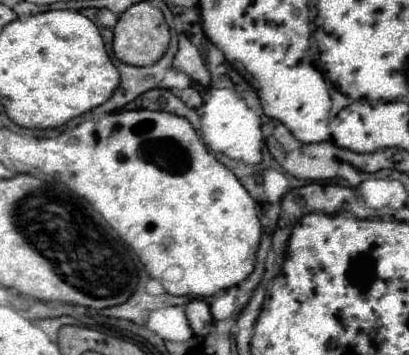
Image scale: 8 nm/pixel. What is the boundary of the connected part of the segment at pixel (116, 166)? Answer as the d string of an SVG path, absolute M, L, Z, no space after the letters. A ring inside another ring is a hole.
M123 110L123 112L111 112L111 114L107 114L107 116L103 116L101 120L97 120L97 122L93 122L93 120L87 120L87 122L81 122L79 126L75 126L75 128L69 128L69 130L65 130L63 134L59 134L57 138L43 138L45 142L39 142L39 144L45 144L45 150L43 150L43 154L41 154L41 148L37 148L37 150L31 150L31 166L35 168L35 170L39 170L39 172L43 172L43 174L49 174L49 176L53 176L53 178L57 178L59 182L63 182L71 192L75 192L77 196L83 196L105 220L107 220L107 224L135 250L135 254L137 254L137 258L141 260L141 264L145 266L145 270L149 272L149 276L151 278L157 278L161 284L163 284L163 288L165 288L165 292L167 294L173 294L173 296L193 296L193 298L205 298L205 296L213 296L213 294L217 294L217 292L221 292L221 290L227 290L227 288L231 288L231 286L237 286L239 282L243 282L251 272L253 272L253 268L255 268L255 252L257 252L257 248L259 248L259 244L262 236L262 227L258 216L258 208L255 200L249 196L249 192L241 186L241 182L235 178L235 174L229 170L229 168L225 168L209 150L207 150L207 146L203 144L203 140L197 136L197 132L193 130L193 126L189 124L189 120L185 120L185 118L181 118L181 116L177 116L177 114L169 114L169 112L153 112L153 110Z

